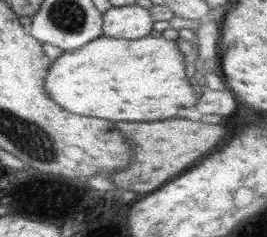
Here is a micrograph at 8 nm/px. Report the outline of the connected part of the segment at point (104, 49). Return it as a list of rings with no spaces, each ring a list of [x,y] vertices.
[[[102,36],[75,51],[65,51],[52,62],[44,78],[46,94],[68,112],[80,116],[96,116],[112,122],[156,122],[186,116],[186,110],[198,104],[194,86],[186,75],[186,57],[175,40],[145,36],[138,40]]]

